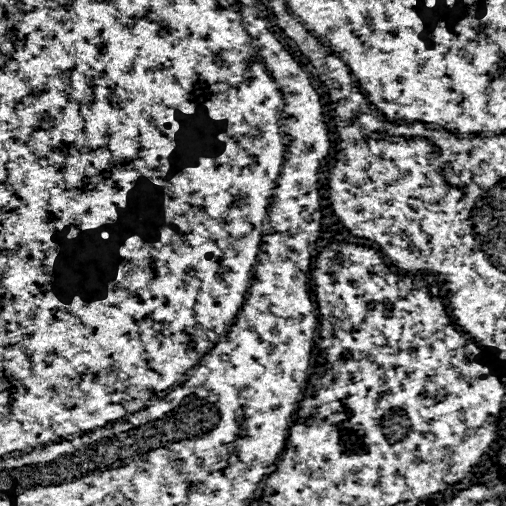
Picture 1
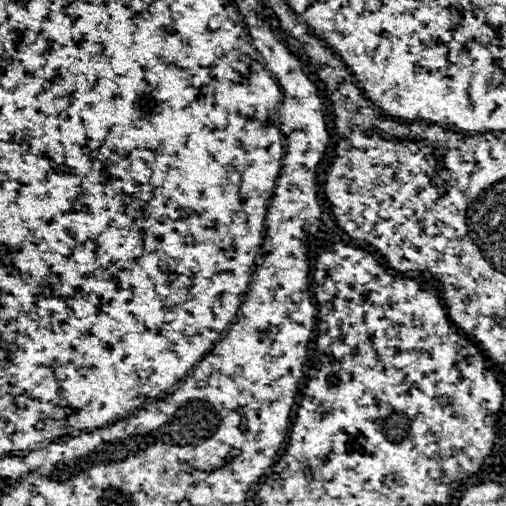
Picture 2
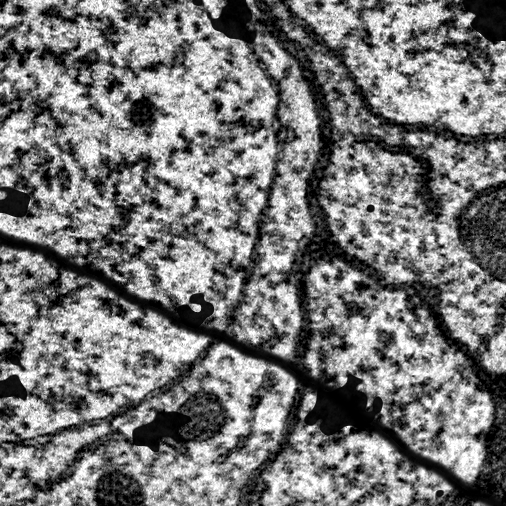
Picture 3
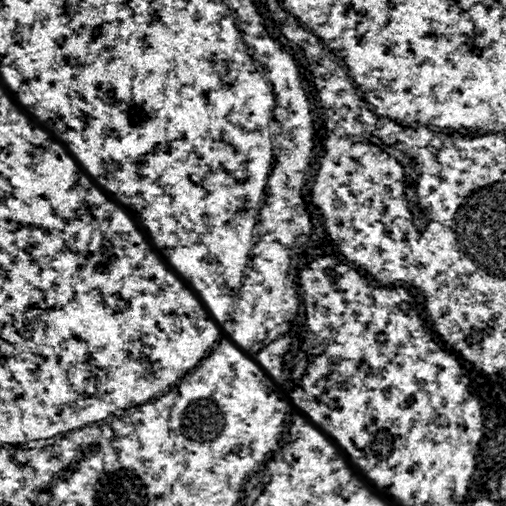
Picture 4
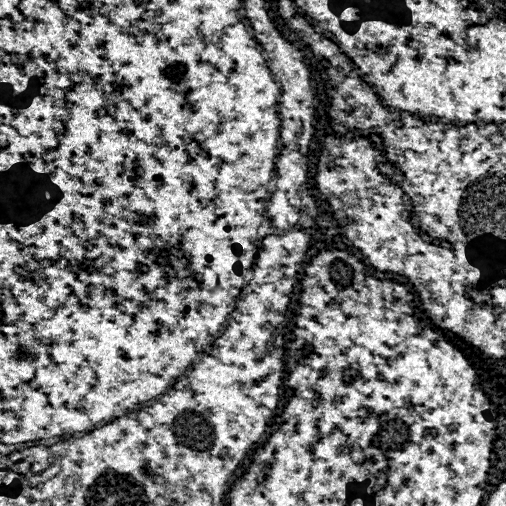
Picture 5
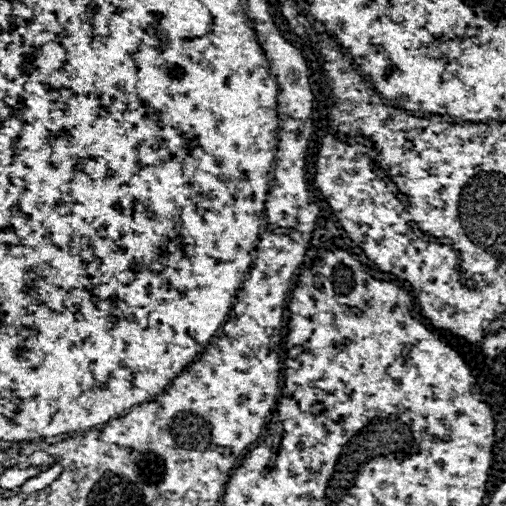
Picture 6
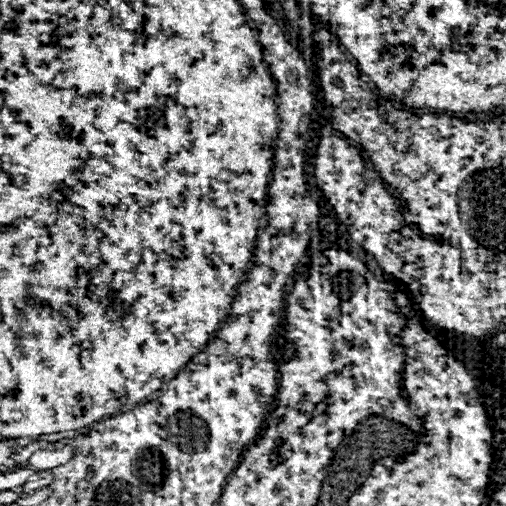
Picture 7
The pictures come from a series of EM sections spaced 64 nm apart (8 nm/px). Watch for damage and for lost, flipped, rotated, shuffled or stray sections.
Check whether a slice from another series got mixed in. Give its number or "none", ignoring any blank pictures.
none

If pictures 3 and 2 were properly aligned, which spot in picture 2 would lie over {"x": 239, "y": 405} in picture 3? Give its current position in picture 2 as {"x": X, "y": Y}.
{"x": 233, "y": 415}

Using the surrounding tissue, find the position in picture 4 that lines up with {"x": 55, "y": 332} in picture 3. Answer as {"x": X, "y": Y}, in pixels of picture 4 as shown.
{"x": 56, "y": 335}

